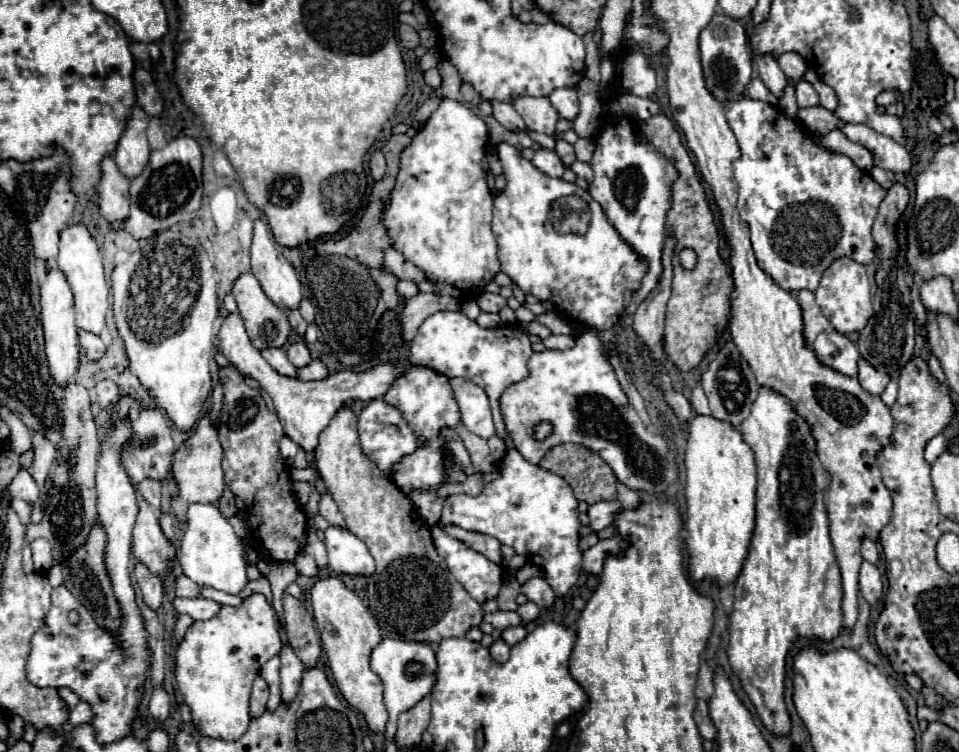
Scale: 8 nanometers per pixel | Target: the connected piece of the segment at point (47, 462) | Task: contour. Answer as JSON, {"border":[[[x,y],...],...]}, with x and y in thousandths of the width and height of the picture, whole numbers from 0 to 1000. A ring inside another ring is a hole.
{"border":[[[32,574],[32,596],[36,601],[36,609],[34,609],[34,620],[30,622],[30,628],[36,636],[39,646],[43,649],[49,628],[53,625],[55,614],[59,612],[59,596],[43,574]]]}

